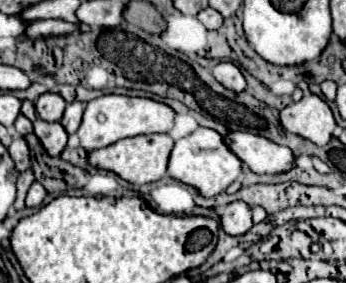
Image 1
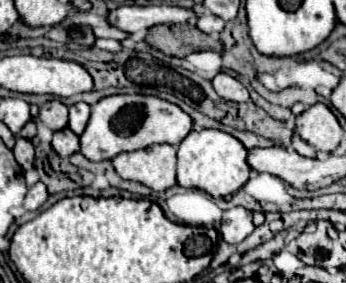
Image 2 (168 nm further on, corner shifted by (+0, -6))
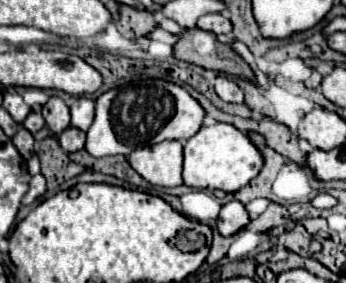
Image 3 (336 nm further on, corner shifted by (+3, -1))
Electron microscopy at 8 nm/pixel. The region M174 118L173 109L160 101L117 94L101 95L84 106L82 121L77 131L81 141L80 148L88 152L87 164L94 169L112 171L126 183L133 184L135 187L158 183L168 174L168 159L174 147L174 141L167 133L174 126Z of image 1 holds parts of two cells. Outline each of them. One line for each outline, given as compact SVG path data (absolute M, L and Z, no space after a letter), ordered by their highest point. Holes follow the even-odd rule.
M105 94L92 99L84 106L82 121L77 135L81 141L80 148L93 151L108 147L120 139L147 135L149 133L168 133L174 126L175 112L160 101L145 97Z
M149 133L120 139L108 147L88 151L87 164L94 169L112 171L128 184L135 187L144 184L158 183L168 174L168 159L174 147L174 141L166 133Z

